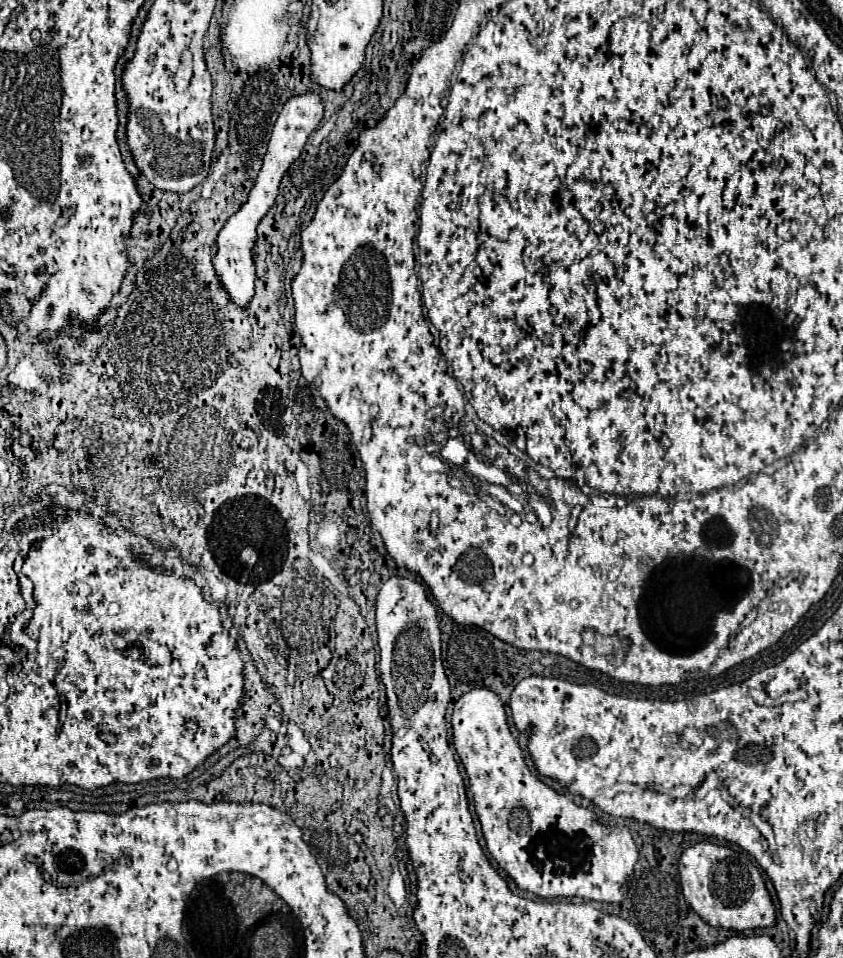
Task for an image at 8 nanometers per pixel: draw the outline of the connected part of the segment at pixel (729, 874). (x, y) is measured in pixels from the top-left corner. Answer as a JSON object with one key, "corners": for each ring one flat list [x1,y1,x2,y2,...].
{"corners":[[709,841,691,845,679,859,681,891,691,909,711,927,747,931,775,925,775,905,763,877,745,851,715,845]]}

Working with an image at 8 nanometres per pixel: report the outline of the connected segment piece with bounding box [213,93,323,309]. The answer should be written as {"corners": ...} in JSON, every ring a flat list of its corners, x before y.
{"corners":[[315,93,297,95,285,103,279,119,275,121,275,127,273,127,271,139,269,139,269,147,263,157,263,167,249,191,247,201,229,217,229,221,223,225,223,229,217,235,217,253,213,257,213,267,219,277,219,283,227,291,229,299,241,309,247,309,247,305,251,303,253,293,255,293,257,267,255,267,253,249,257,243,257,225,273,207,283,175,287,173,291,163,301,155,309,133,319,125,321,117,323,117,323,105,321,105,319,95,315,95]]}

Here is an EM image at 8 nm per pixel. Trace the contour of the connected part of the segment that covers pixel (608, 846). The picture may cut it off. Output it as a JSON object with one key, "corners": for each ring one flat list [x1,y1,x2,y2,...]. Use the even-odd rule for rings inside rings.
{"corners":[[471,689,455,701,451,725,453,745,469,777,469,789,473,793,475,813,481,821,487,851,517,883,517,887,545,899,581,897,599,903,621,903,628,893,635,863,639,859,639,851,629,829,617,829,601,823,593,811,577,807,569,797,553,791,527,769,519,743,509,731,503,701,491,689]]}

